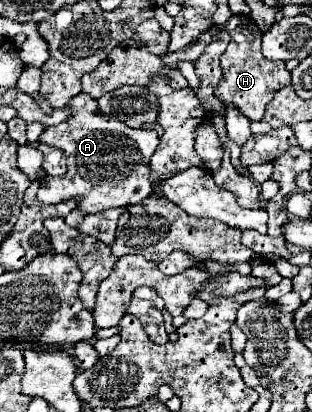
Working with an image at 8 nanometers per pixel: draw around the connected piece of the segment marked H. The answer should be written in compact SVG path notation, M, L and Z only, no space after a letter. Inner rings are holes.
M232 16L224 26L216 26L216 28L226 30L232 36L232 40L224 52L222 80L218 82L214 96L222 104L234 104L250 120L262 120L266 106L274 98L274 92L290 84L290 72L286 72L284 62L272 62L262 56L260 52L262 32L250 16Z

